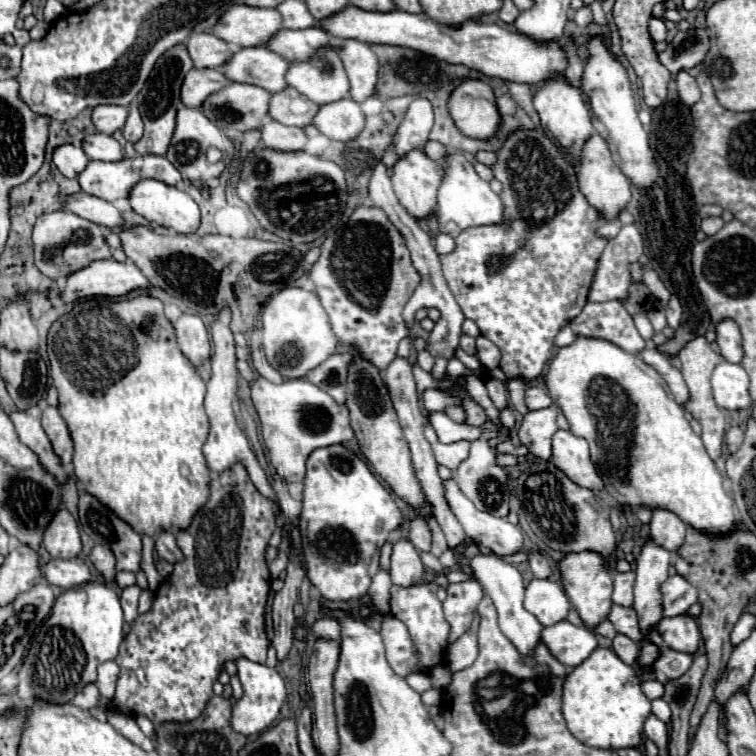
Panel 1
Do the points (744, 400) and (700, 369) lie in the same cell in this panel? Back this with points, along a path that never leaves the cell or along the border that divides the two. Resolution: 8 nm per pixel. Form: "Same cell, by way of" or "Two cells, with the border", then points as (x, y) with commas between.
Two cells, with the border (724, 359), (713, 370), (710, 383), (714, 401), (717, 403), (717, 406), (720, 406), (728, 413)

